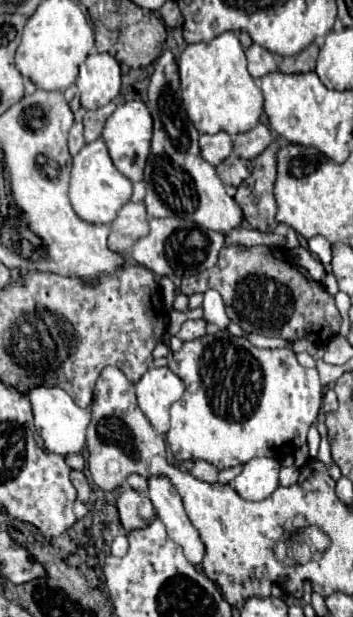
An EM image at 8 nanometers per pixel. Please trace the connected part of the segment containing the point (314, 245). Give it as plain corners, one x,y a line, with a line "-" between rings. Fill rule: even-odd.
310,238
308,240
308,250
312,252
312,254
316,254
318,258
320,258
320,254
324,252
324,254
330,254
330,244
328,244
328,240
326,238
322,238
322,240
318,240
318,238

